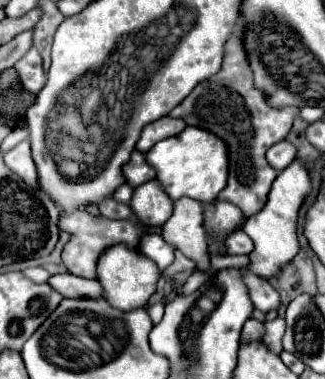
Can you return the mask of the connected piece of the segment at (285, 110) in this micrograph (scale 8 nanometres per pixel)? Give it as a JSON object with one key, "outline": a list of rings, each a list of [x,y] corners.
{"outline":[[[236,31],[228,41],[226,61],[220,73],[198,85],[180,105],[170,111],[172,117],[180,117],[188,125],[212,131],[226,141],[230,149],[230,179],[226,189],[218,195],[218,201],[238,205],[244,219],[258,213],[266,205],[272,181],[278,175],[278,171],[274,171],[266,161],[266,149],[278,141],[284,141],[298,113],[298,107],[270,107],[266,95],[254,85],[254,73],[244,49],[242,31]]]}

